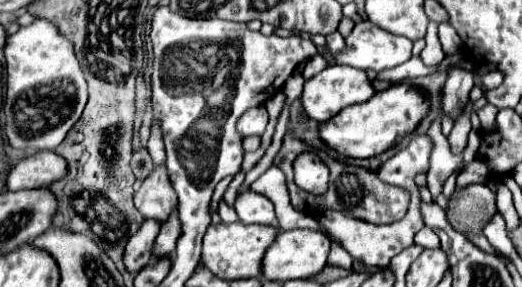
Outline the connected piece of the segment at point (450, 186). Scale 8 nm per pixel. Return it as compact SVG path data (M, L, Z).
M460 163L459 167L457 167L457 169L453 172L453 174L449 176L444 182L442 193L444 196L447 196L447 200L449 200L451 194L455 190L456 179L463 169L464 169L464 164Z

